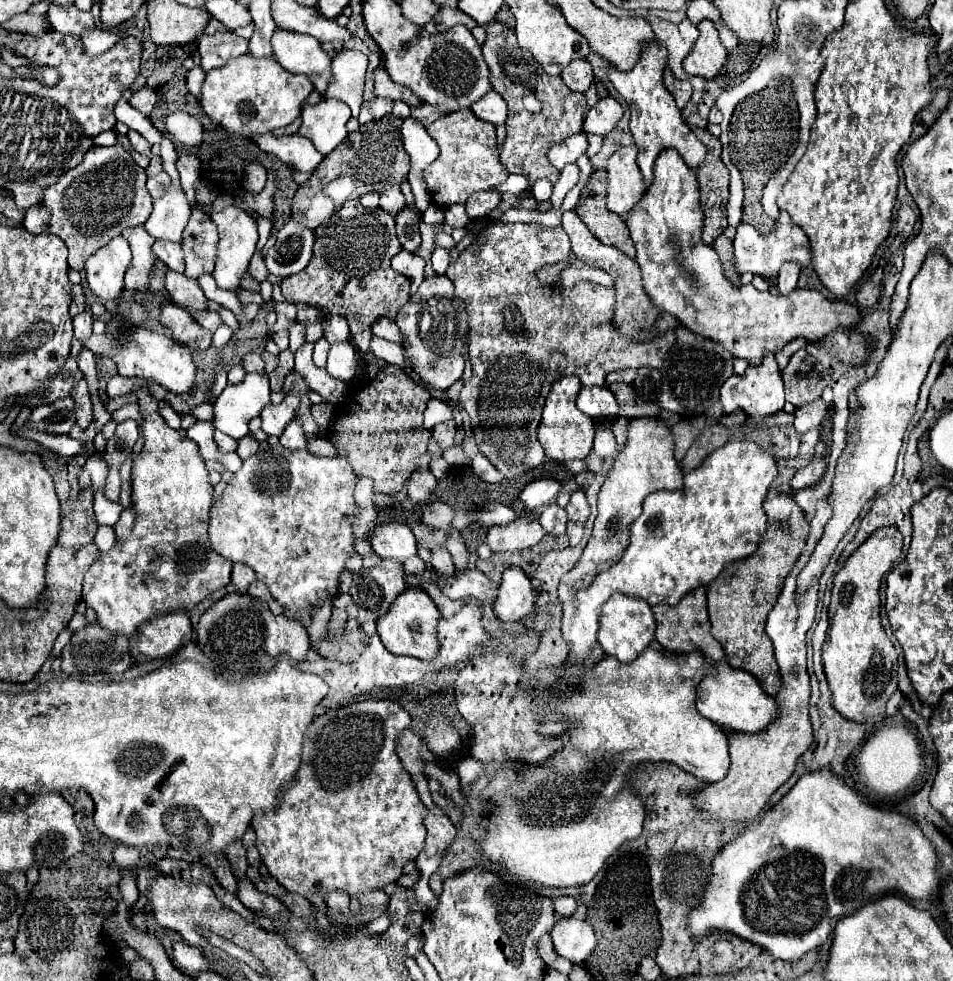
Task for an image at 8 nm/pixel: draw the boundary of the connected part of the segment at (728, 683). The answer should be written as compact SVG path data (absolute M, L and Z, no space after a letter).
M719 662L709 670L709 674L703 676L697 686L697 710L703 718L709 718L729 732L755 734L765 730L765 726L775 718L777 704L773 696L767 696L761 690L755 676L745 670L735 670L727 662Z

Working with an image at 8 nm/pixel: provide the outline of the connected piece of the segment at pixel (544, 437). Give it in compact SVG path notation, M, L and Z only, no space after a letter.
M565 376L551 386L551 392L545 400L543 418L537 428L537 436L539 436L539 442L545 450L545 456L551 460L563 462L563 460L573 460L573 458L587 458L587 454L593 448L593 434L595 434L593 418L579 412L575 406L575 398L577 398L579 390L581 390L579 378Z

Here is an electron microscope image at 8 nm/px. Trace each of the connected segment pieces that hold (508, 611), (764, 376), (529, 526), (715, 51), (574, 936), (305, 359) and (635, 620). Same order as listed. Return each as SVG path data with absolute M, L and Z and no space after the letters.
M511 566L503 572L493 612L501 622L519 622L533 612L535 598L537 592L531 588L527 574L521 568Z
M765 354L763 362L759 366L749 366L743 376L733 374L721 386L721 404L723 404L725 414L731 414L735 410L743 410L747 416L751 416L755 420L761 420L765 416L779 412L785 404L785 398L783 398L783 380L781 380L781 372L777 368L775 356Z
M515 518L513 522L505 526L491 526L487 532L487 544L491 546L493 552L503 552L503 550L525 550L533 548L541 538L545 536L545 530L541 524L533 518Z
M703 20L699 26L699 38L683 62L683 68L691 76L703 76L707 80L715 78L723 64L727 62L727 50L721 44L719 32L711 20Z
M575 916L557 918L551 930L555 952L573 964L581 964L595 948L593 928Z
M305 342L295 353L294 369L305 378L313 392L319 392L325 398L325 402L329 404L341 402L347 390L345 382L333 378L325 368L317 368L311 361L311 356L308 356L310 355L308 349L313 349L313 344Z
M615 592L603 606L599 616L597 642L603 646L605 654L619 658L621 662L633 662L653 640L655 636L655 618L647 602Z

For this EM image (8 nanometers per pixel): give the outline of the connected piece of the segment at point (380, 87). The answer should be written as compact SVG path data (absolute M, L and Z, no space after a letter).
M377 68L375 70L375 90L373 90L377 96L383 96L383 98L393 98L393 100L405 100L411 108L417 108L421 106L421 98L415 98L415 94L407 88L407 86L401 86L401 84L395 84L389 74L385 74L385 68Z

